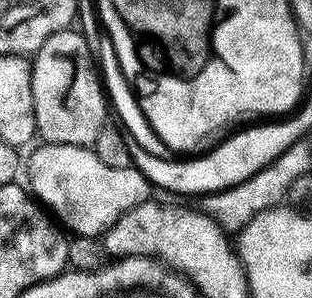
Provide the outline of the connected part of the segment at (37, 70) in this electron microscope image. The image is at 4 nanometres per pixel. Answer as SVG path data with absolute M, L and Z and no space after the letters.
M71 28L50 35L31 58L36 131L41 140L50 145L92 147L95 137L106 124L106 93L102 88L101 74L94 64L90 41L76 32Z

